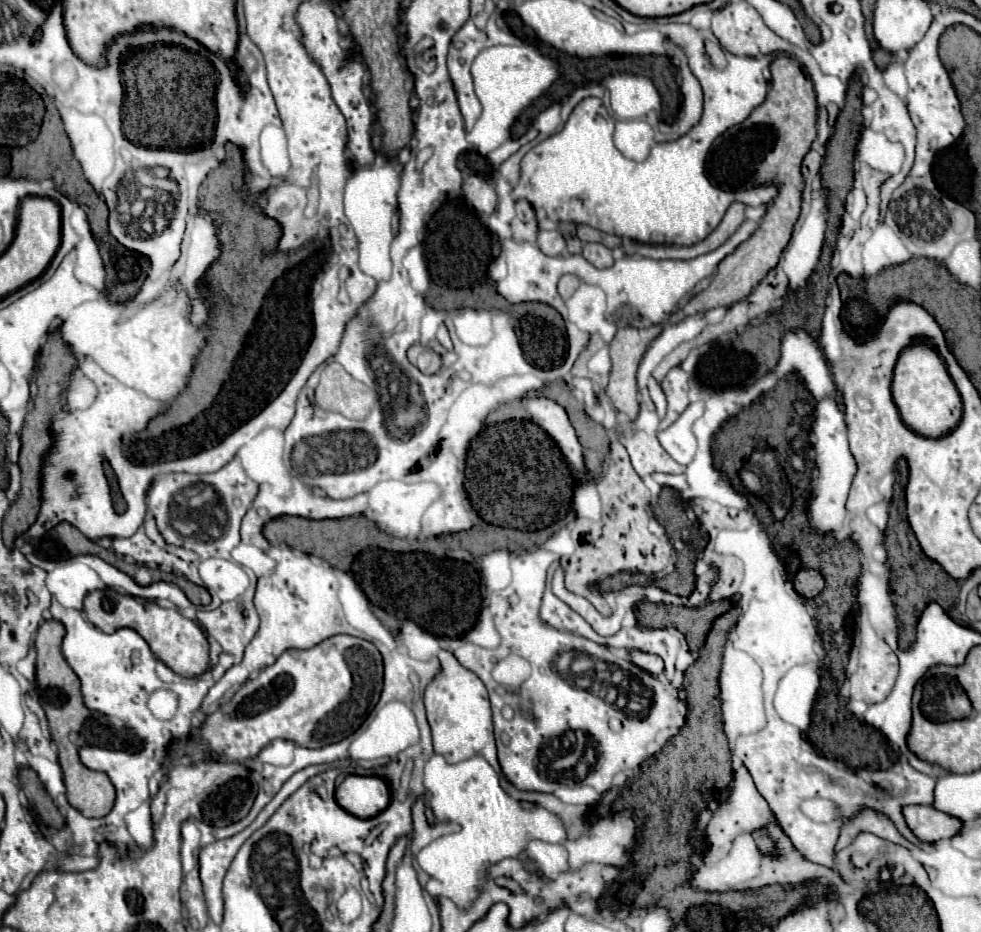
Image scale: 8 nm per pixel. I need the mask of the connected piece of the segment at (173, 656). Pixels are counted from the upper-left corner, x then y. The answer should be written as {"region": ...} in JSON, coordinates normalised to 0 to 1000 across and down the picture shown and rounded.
{"region":[[[106,631],[106,633],[96,633],[88,639],[86,659],[96,672],[100,672],[108,680],[114,680],[120,674],[139,676],[151,689],[155,702],[183,725],[202,725],[212,717],[212,710],[214,710],[212,685],[206,672],[198,665],[188,663],[179,652],[165,652],[157,646],[149,650],[122,633]]]}

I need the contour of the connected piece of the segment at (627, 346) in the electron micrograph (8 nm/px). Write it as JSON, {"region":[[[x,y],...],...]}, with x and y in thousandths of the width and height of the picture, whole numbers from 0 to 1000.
{"region":[[[669,348],[669,350],[663,350],[663,352],[632,352],[626,361],[626,365],[622,367],[622,384],[624,384],[624,399],[622,399],[622,412],[618,416],[618,423],[620,427],[626,431],[626,436],[638,444],[642,451],[648,451],[650,448],[650,440],[652,440],[652,433],[650,433],[650,427],[648,427],[648,421],[650,421],[650,414],[648,414],[648,397],[650,397],[650,391],[656,382],[656,376],[661,371],[661,367],[665,363],[669,363],[673,358],[675,350]]]}

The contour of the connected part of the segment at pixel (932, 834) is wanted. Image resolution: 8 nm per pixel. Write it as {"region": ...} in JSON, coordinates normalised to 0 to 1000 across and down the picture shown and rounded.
{"region":[[[924,865],[922,876],[930,893],[940,903],[966,901],[981,891],[981,882],[977,882],[977,878],[968,878],[968,873],[952,869],[952,865]]]}

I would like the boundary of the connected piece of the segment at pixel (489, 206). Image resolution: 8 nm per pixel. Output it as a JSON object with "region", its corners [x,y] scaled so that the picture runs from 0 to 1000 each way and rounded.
{"region":[[[481,187],[473,193],[471,197],[473,210],[475,215],[487,225],[487,227],[495,227],[502,230],[506,225],[506,217],[508,217],[508,208],[502,202],[502,197],[489,189],[489,187]]]}

